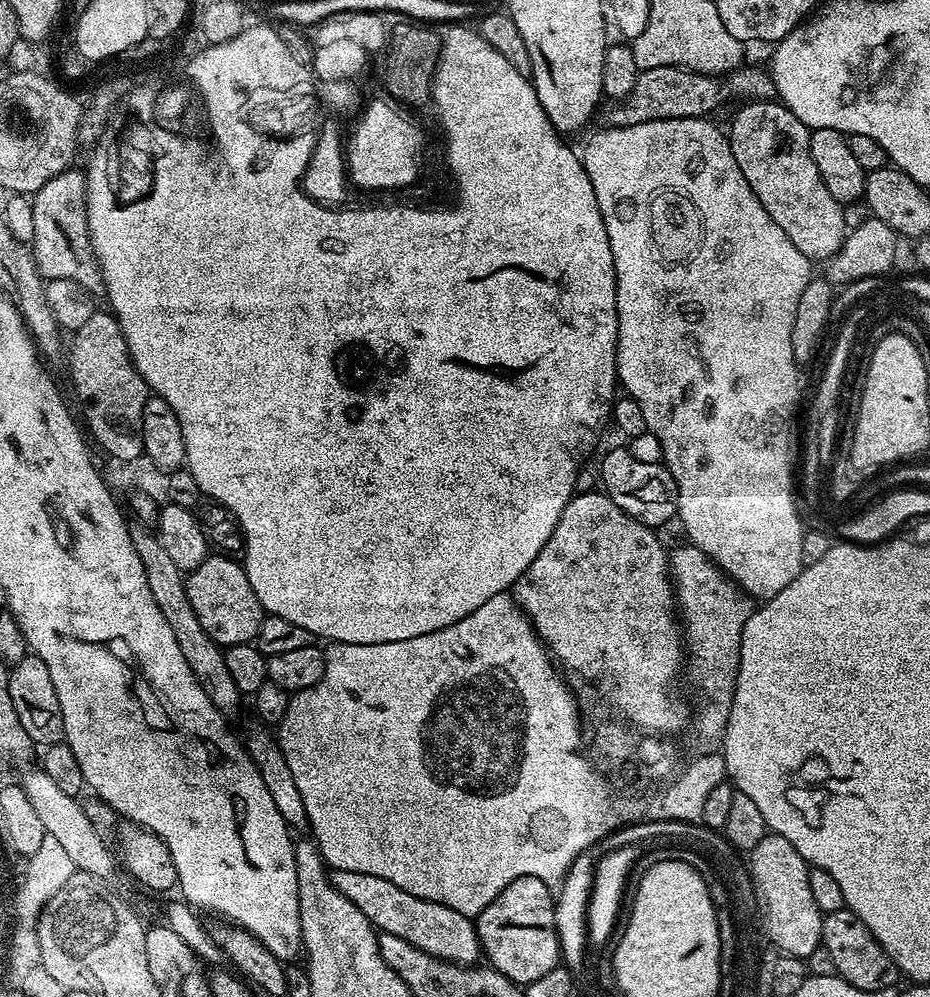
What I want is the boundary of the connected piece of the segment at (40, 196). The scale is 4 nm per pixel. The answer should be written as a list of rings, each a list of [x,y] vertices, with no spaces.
[[[65,170],[50,178],[31,197],[33,224],[30,227],[30,247],[42,277],[48,280],[71,280],[87,293],[100,294],[104,292],[104,280],[101,278],[100,265],[96,263],[96,255],[90,247],[85,205],[72,204],[71,198],[64,196],[71,188],[83,189],[86,184],[83,171],[72,171]]]

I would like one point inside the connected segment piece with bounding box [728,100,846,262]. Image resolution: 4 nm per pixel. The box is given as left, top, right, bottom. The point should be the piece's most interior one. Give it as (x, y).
(770, 144)

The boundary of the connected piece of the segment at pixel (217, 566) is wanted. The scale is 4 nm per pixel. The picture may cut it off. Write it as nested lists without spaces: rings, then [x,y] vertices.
[[[228,554],[209,555],[193,572],[187,573],[184,585],[190,606],[194,606],[194,614],[198,614],[198,622],[202,622],[206,634],[210,634],[210,638],[214,638],[217,644],[227,646],[255,641],[266,613],[258,602],[258,594],[254,594],[254,586],[250,586],[250,578],[245,574],[243,563],[239,559]]]

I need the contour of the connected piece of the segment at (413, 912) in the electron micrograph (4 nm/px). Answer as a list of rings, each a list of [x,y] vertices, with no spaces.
[[[334,868],[330,875],[332,888],[362,910],[377,933],[394,934],[394,938],[402,938],[402,942],[410,942],[410,946],[438,960],[445,960],[447,964],[472,966],[481,959],[482,949],[473,917],[458,914],[458,910],[450,910],[450,906],[418,898],[376,874],[358,874],[358,870]]]

